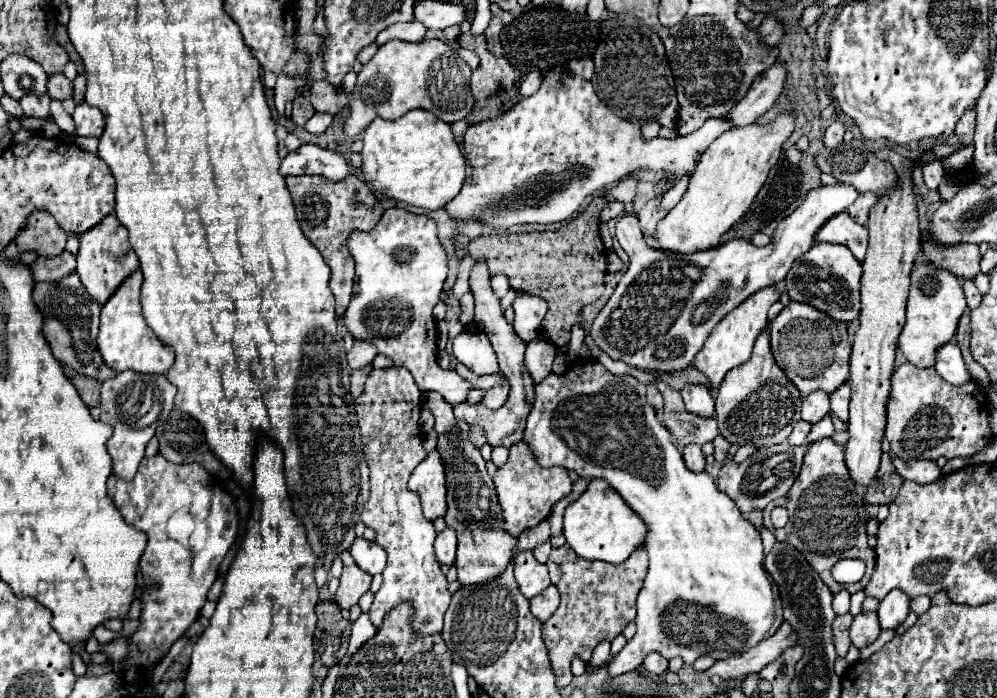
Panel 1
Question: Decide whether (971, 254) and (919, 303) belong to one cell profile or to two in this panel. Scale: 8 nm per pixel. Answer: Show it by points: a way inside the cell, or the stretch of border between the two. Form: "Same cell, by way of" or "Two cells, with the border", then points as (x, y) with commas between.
Two cells, with the border (924, 259), (930, 261), (936, 268), (945, 268), (961, 279)

